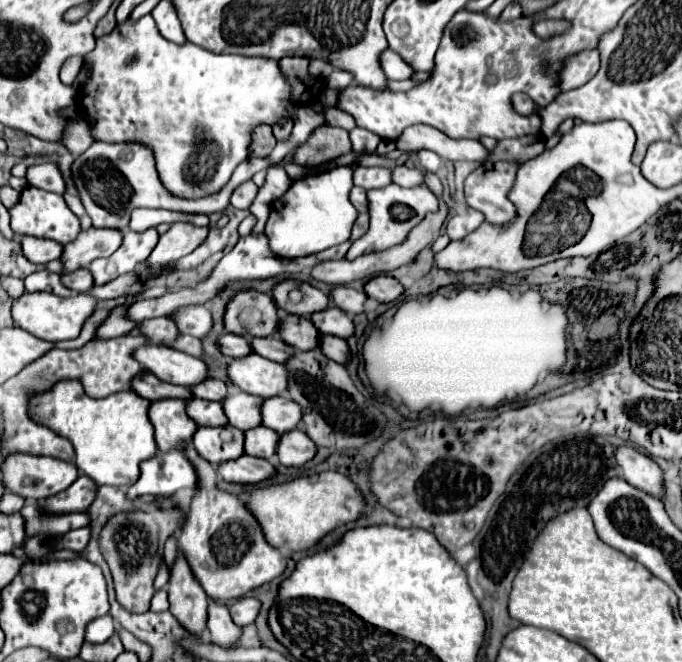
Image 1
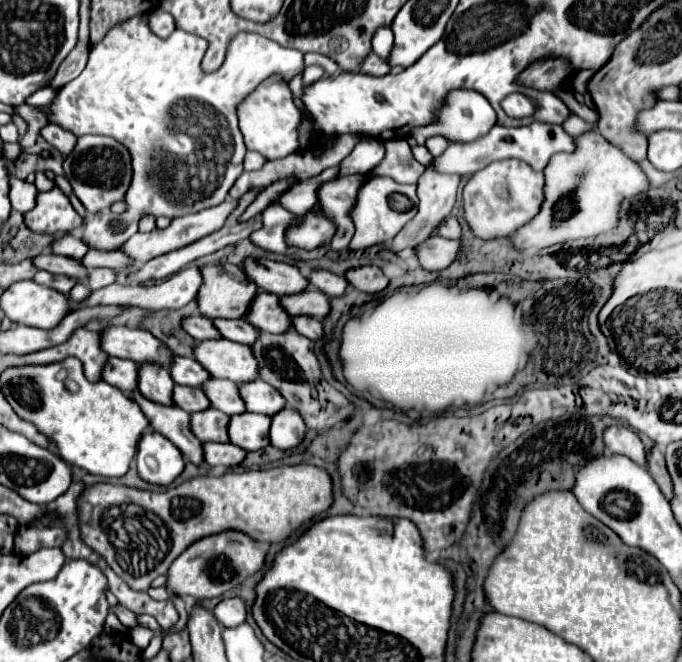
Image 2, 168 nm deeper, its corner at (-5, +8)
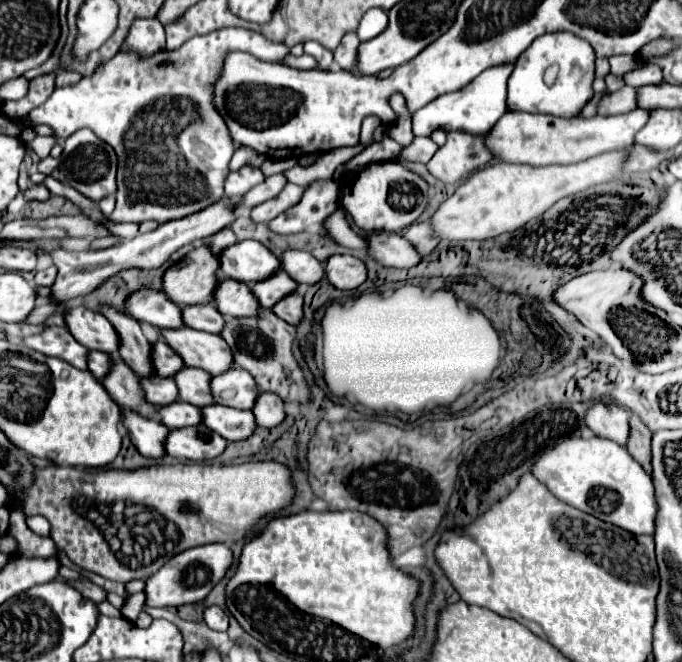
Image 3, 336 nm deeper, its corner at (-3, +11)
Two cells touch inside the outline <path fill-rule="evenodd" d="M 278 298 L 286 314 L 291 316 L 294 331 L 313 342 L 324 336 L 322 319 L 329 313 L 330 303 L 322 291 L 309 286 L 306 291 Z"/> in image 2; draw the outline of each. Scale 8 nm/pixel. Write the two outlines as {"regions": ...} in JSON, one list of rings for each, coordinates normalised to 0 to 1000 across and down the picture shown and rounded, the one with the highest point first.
{"regions":[[[[453,432],[452,438],[424,447],[408,447],[419,474],[428,479],[449,476],[472,483],[484,470],[482,450],[465,435]]],[[[435,476],[427,480],[427,492],[431,500],[437,500],[440,506],[463,517],[475,508],[475,494],[472,494],[472,483],[449,476]]]]}

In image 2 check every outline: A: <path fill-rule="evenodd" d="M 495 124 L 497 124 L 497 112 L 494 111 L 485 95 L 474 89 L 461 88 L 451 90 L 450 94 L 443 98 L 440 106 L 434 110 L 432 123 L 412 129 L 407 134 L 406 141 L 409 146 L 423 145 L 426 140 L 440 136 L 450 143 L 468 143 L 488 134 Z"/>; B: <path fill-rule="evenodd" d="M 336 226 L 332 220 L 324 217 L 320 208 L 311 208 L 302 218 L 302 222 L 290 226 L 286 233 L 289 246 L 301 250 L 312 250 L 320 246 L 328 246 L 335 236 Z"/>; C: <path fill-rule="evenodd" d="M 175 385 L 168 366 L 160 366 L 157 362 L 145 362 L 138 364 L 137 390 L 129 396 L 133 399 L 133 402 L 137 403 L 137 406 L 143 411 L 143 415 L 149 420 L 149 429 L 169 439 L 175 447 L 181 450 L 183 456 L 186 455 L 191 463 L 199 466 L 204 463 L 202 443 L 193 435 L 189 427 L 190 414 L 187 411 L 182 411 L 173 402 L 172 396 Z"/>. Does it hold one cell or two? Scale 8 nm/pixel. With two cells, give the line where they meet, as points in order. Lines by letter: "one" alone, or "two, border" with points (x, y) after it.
A: one
B: one
C: two, border (137, 390), (155, 402), (173, 404)

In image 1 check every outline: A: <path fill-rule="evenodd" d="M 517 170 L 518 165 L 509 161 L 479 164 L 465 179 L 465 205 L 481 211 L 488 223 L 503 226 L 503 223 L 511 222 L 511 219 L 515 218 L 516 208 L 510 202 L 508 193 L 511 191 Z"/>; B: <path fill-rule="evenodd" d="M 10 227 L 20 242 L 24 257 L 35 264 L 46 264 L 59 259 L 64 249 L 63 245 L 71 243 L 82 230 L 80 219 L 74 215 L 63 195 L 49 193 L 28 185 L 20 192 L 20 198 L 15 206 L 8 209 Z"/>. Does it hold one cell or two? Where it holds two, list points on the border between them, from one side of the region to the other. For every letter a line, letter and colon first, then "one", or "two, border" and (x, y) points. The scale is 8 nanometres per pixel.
A: one
B: two, border (16, 237), (24, 233), (53, 239), (62, 246)

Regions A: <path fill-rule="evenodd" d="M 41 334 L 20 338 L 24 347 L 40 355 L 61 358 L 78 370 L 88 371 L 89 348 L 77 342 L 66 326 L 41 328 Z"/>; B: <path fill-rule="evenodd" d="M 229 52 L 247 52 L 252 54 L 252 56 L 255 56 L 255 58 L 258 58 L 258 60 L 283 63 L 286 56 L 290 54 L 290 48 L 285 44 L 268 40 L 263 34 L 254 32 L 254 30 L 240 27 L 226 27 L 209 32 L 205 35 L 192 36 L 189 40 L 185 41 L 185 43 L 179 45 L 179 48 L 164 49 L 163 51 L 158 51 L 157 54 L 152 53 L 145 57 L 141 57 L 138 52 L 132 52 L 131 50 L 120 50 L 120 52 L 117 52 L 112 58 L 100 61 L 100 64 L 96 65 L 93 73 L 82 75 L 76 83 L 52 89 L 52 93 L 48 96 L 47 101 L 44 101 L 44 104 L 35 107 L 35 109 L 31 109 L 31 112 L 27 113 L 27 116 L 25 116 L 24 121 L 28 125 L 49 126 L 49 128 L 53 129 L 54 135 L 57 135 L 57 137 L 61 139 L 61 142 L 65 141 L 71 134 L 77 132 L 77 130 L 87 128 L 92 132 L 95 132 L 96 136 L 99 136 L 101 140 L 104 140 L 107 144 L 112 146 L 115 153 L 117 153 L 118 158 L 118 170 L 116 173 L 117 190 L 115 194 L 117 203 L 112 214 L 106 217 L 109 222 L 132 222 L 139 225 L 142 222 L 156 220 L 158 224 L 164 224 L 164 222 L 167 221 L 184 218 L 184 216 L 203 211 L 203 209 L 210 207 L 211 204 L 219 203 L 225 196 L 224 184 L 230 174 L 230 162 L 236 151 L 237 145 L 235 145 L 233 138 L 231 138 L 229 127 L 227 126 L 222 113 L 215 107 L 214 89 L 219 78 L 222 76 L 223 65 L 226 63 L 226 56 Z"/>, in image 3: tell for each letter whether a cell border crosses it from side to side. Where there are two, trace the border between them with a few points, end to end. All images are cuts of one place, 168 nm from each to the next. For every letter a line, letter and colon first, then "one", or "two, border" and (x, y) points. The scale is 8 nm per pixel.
A: one
B: one

